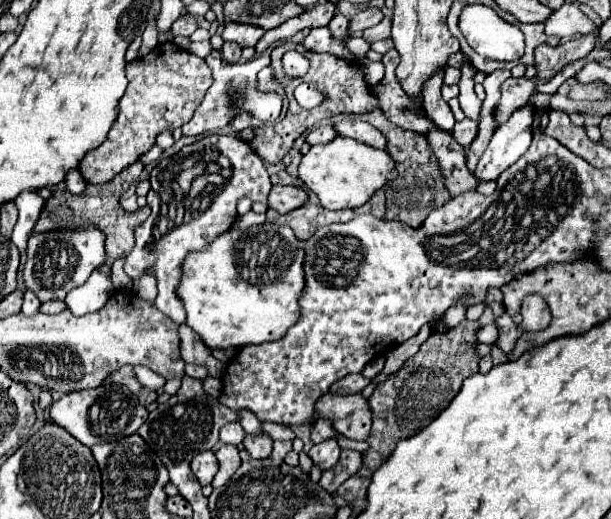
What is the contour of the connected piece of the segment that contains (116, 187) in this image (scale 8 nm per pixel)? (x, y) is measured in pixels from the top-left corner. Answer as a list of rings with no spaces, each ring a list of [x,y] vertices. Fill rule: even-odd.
[[[135,162],[129,168],[125,168],[121,174],[117,174],[111,182],[105,184],[87,184],[83,194],[71,194],[67,190],[53,190],[53,194],[49,196],[49,200],[45,202],[39,220],[33,228],[35,234],[39,232],[49,232],[49,230],[57,230],[57,228],[67,228],[67,230],[81,230],[83,226],[97,226],[103,234],[105,234],[105,252],[107,258],[105,263],[96,270],[111,276],[111,266],[117,258],[123,258],[125,254],[131,252],[131,248],[135,246],[135,226],[139,226],[143,220],[147,220],[149,216],[149,208],[139,208],[135,212],[127,212],[123,208],[119,208],[119,198],[123,194],[125,188],[131,186],[131,182],[135,182],[139,178],[139,174],[143,172],[143,164]]]

